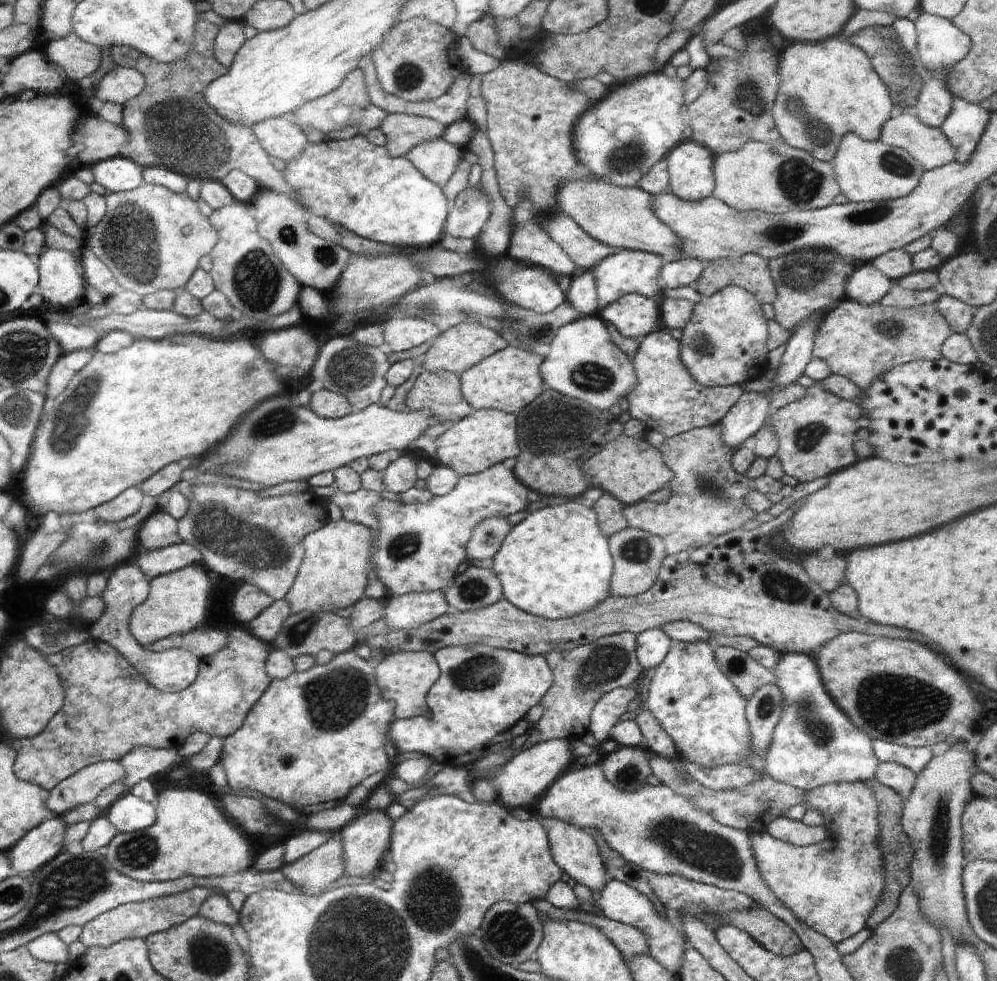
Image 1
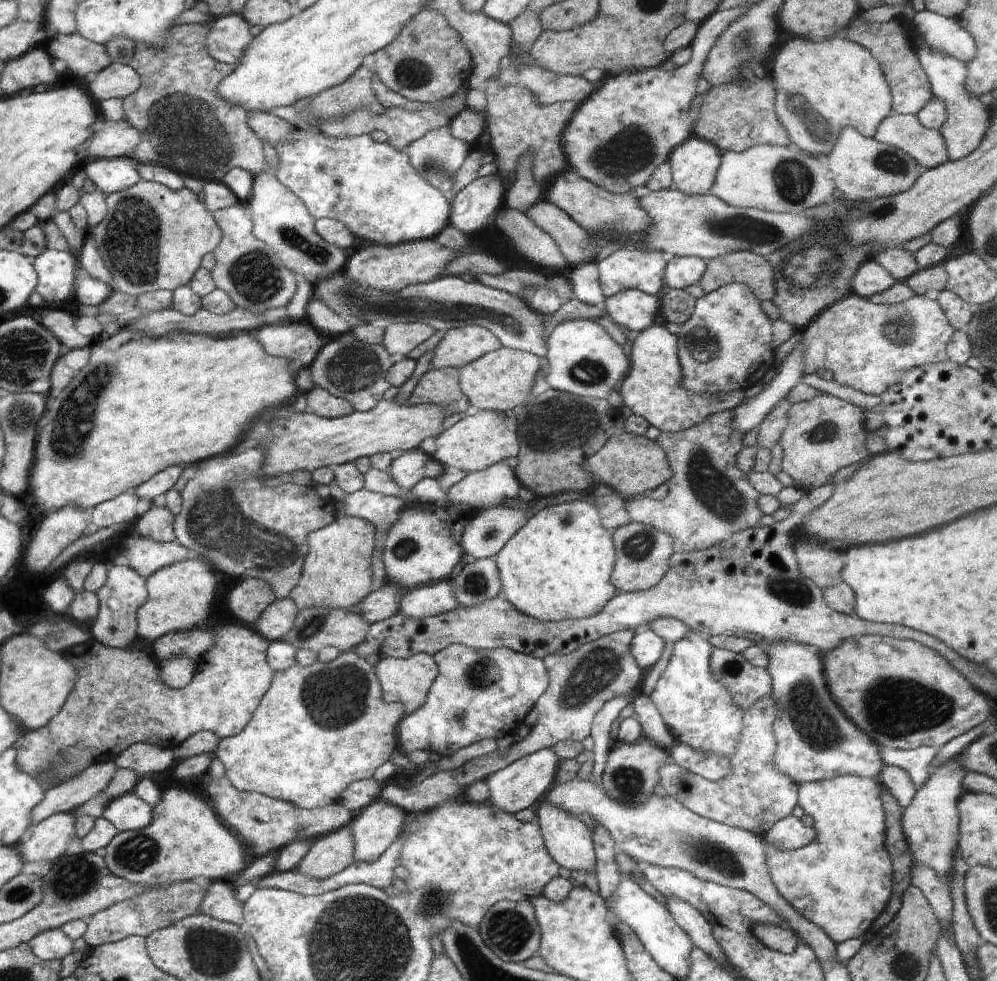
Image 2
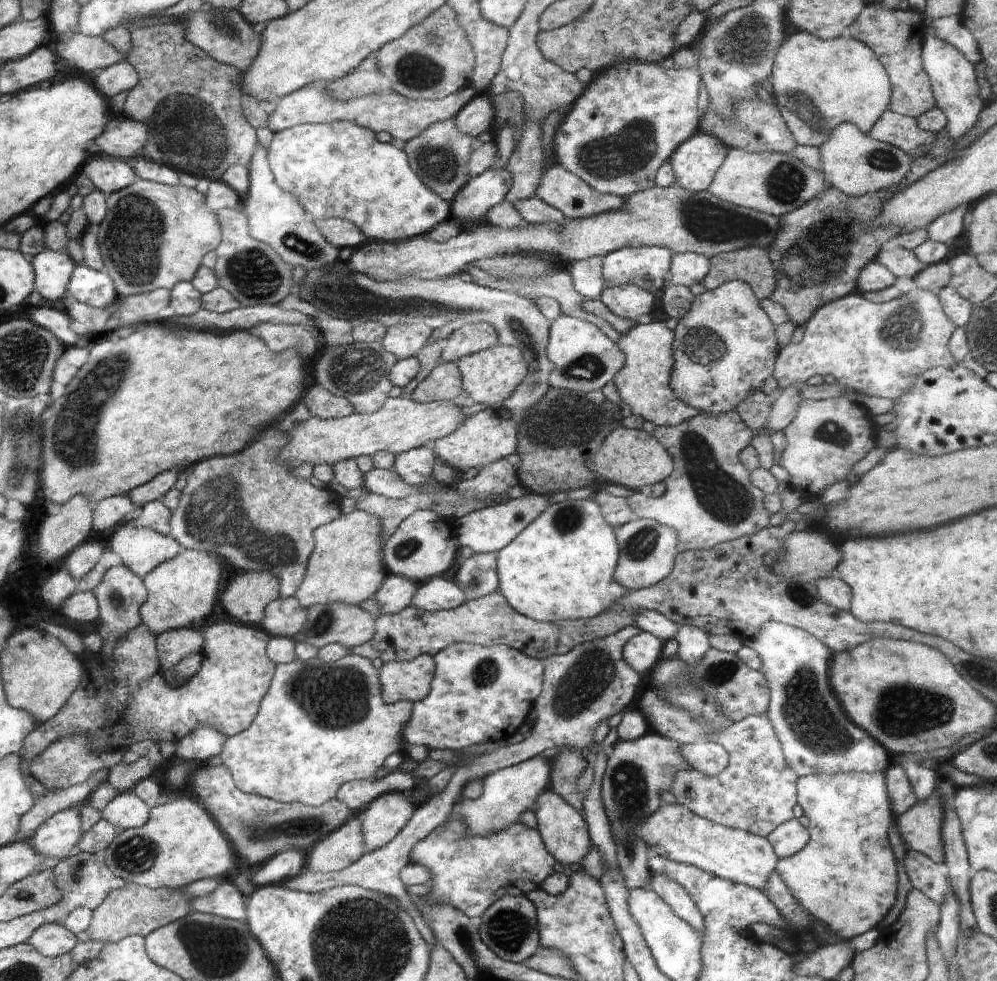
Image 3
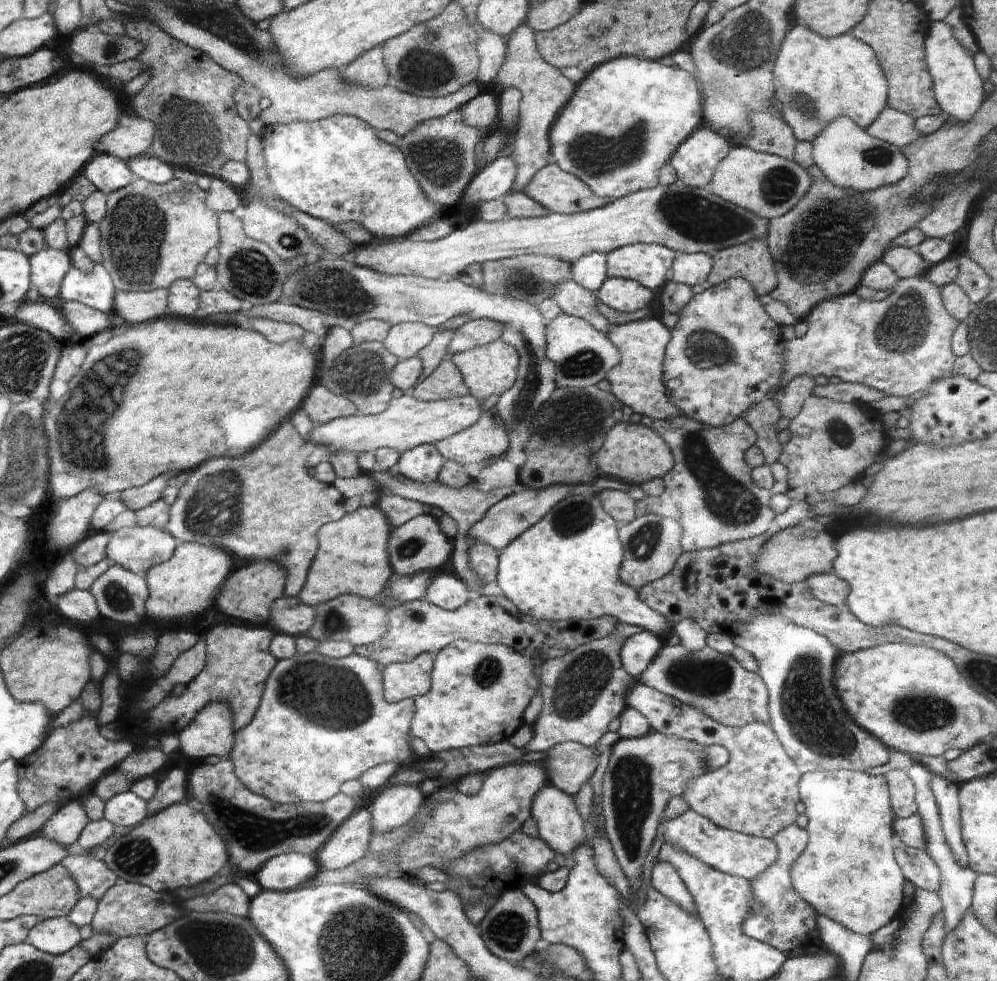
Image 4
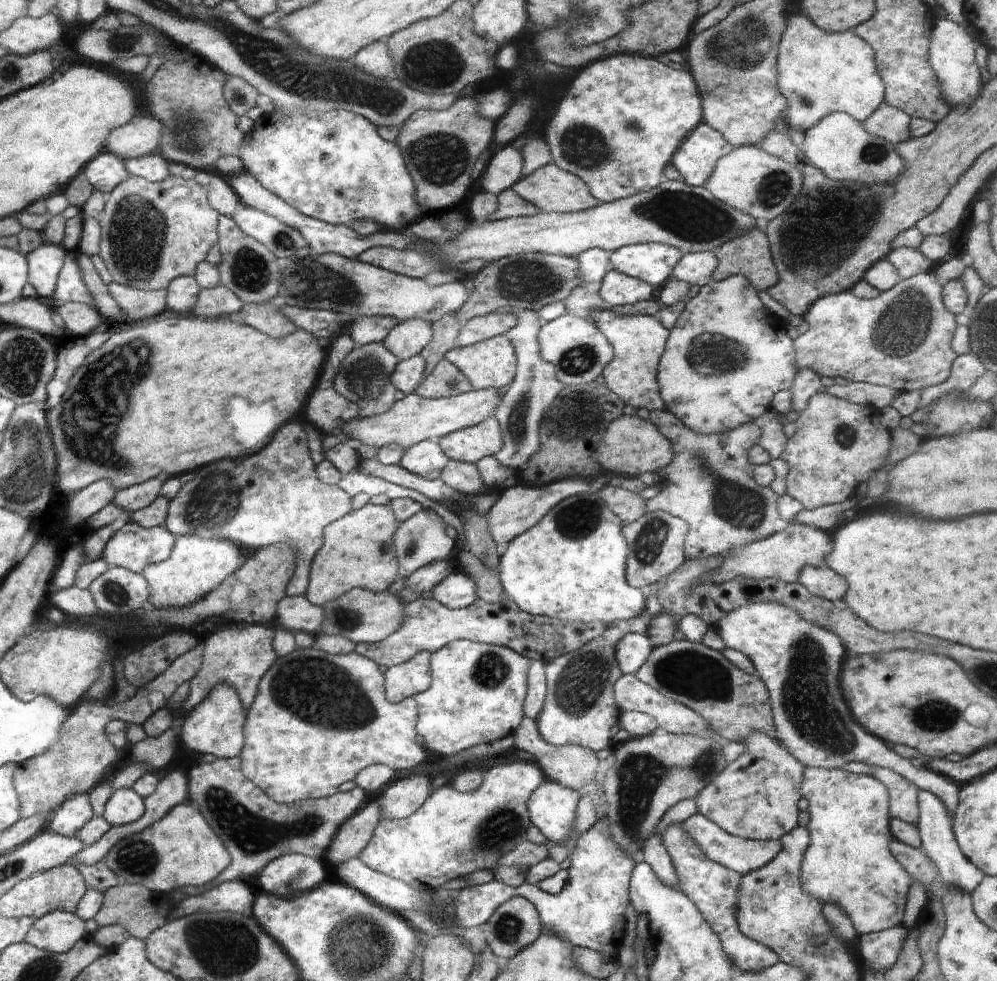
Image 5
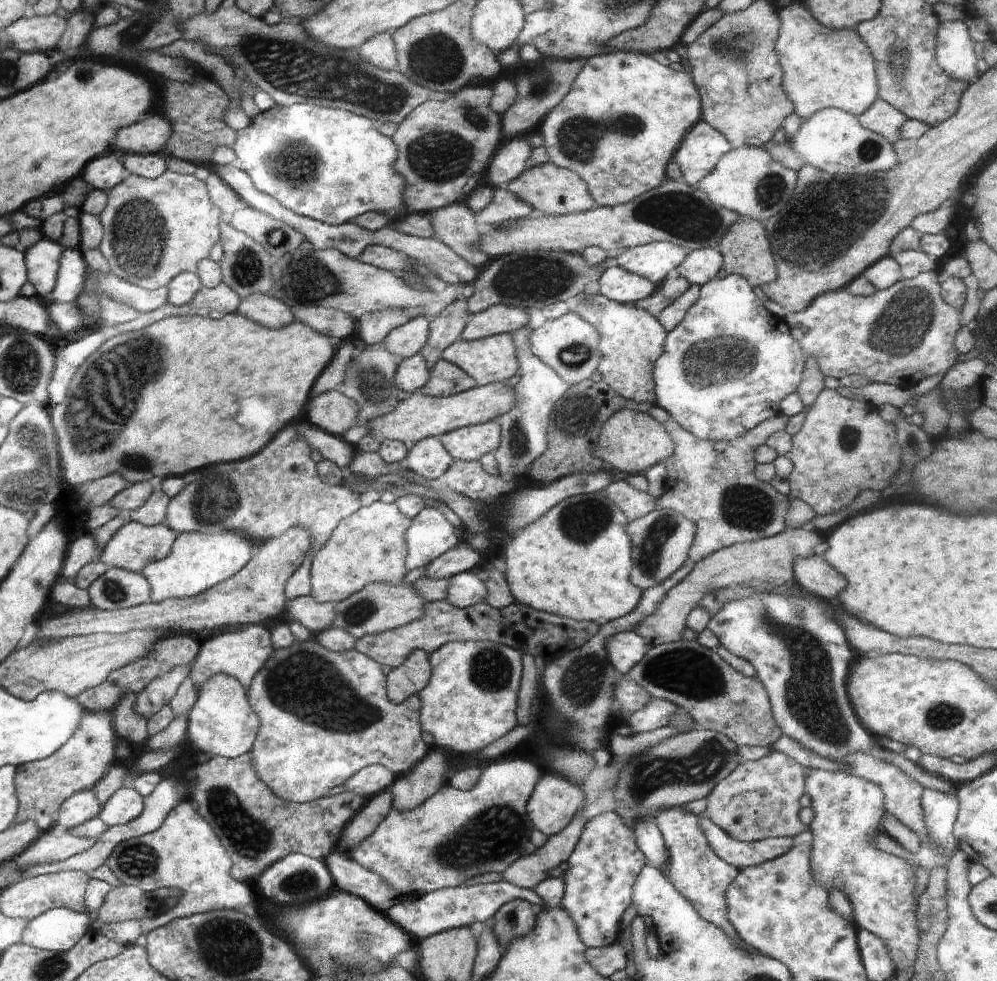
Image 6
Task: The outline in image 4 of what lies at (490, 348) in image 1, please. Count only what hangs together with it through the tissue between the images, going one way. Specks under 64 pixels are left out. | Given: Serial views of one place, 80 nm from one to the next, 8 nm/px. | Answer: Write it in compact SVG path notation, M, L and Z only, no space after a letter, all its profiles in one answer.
M472 318L454 330L454 336L448 345L448 354L452 356L454 353L469 351L471 348L492 343L502 338L504 330L505 324L497 320Z

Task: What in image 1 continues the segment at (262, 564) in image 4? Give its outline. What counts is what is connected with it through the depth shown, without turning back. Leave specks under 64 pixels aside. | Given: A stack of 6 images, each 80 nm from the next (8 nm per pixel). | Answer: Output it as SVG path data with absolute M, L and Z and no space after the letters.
M244 583L236 592L233 600L233 612L240 622L250 623L265 608L272 606L272 597L255 584Z

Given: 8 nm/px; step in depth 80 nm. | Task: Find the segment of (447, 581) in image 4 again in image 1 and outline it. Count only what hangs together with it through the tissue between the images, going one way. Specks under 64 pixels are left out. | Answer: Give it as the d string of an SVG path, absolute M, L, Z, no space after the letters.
M443 591L393 595L388 597L384 621L399 629L411 629L450 611L449 601Z

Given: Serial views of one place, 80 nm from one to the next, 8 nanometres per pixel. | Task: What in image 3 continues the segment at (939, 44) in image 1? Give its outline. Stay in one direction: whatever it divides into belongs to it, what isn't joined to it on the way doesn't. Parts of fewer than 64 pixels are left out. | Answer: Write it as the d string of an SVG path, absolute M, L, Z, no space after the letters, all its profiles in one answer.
M923 13L926 27L932 25L938 38L958 49L973 65L981 62L981 52L972 32L961 23L961 16L932 19Z

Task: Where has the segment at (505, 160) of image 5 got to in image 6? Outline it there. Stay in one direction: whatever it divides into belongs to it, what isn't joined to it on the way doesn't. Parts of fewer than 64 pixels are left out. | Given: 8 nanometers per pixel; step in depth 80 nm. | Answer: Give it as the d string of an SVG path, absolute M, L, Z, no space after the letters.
M526 134L508 139L502 150L494 156L484 179L492 188L504 187L529 168L530 155L533 151L532 144L528 141L530 136L531 134Z

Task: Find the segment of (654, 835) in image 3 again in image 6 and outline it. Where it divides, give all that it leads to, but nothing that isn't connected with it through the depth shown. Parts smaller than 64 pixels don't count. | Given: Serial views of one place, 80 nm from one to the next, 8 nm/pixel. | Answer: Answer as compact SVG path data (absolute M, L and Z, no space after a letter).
M700 815L701 828L716 855L738 870L758 865L787 853L793 845L793 837L770 837L745 843L734 840L708 817Z

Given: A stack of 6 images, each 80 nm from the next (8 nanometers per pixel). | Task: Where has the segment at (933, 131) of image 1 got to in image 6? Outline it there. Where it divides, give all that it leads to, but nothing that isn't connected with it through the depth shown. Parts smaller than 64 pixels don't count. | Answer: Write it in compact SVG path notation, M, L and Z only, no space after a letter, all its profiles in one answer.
M878 97L862 116L857 116L858 122L868 130L883 136L890 144L900 136L900 126L905 124L907 116L896 110L891 104Z

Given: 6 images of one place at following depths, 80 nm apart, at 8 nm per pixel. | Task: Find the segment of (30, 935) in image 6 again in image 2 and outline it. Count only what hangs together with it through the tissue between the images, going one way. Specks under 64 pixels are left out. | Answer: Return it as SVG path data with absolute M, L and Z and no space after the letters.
M61 928L41 932L29 944L43 961L62 960L72 952L74 946L72 939Z

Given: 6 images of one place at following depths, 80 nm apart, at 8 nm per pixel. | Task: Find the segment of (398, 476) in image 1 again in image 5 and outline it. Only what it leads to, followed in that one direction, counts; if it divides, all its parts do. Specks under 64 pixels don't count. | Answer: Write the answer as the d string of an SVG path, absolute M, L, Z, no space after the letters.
M426 439L410 447L402 455L399 465L412 474L438 479L449 458L435 439Z

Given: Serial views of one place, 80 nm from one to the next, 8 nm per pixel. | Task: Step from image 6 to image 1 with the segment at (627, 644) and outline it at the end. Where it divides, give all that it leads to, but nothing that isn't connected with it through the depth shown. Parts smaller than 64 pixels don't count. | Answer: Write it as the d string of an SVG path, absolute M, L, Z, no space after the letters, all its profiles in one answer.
M661 628L648 629L637 634L636 654L638 662L645 670L658 666L668 651L672 641Z

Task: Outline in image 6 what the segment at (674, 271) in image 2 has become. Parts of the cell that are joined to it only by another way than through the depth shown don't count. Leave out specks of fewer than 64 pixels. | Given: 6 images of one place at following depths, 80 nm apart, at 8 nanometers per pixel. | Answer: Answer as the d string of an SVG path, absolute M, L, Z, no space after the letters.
M716 246L689 251L686 258L676 268L691 285L702 286L710 282L723 265L723 258Z

